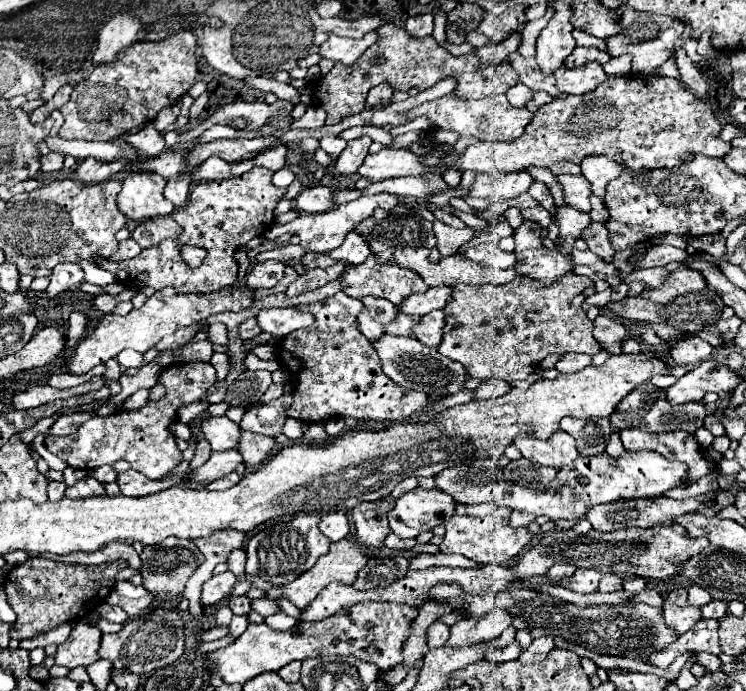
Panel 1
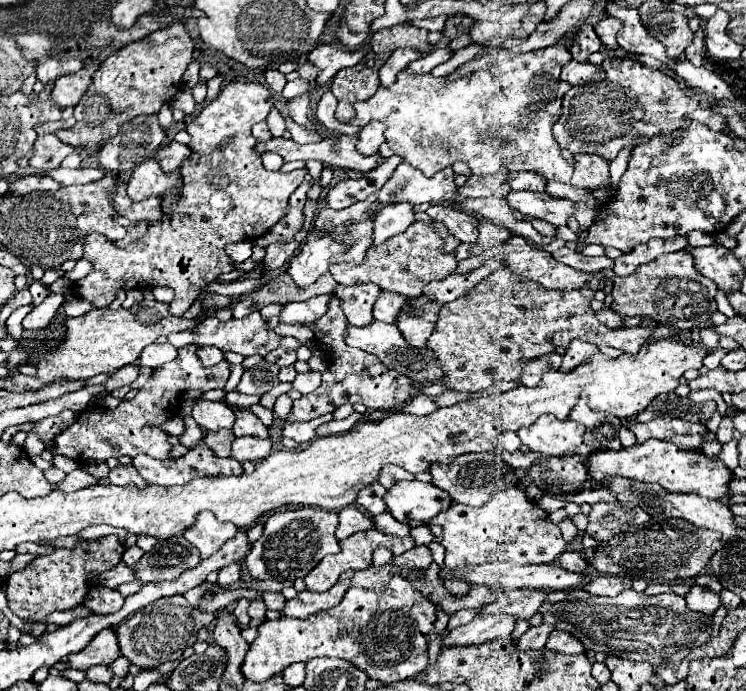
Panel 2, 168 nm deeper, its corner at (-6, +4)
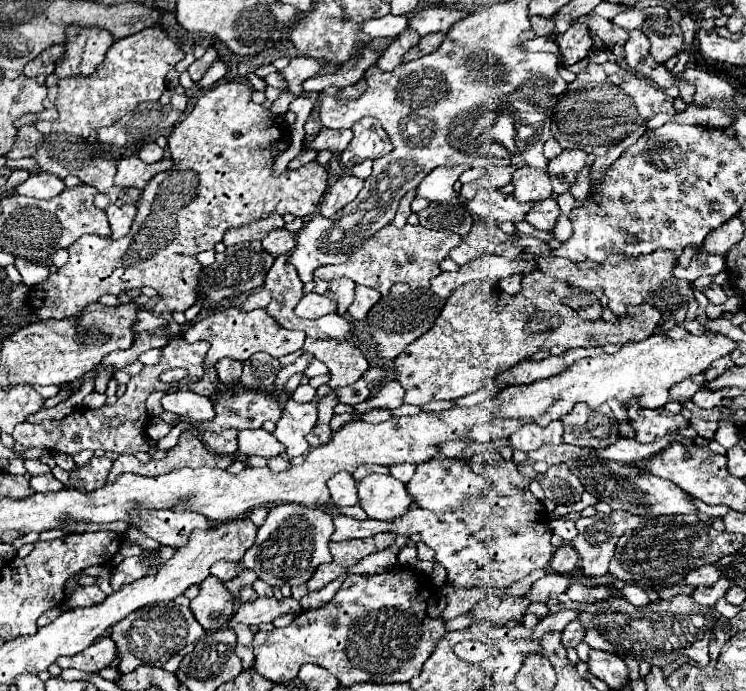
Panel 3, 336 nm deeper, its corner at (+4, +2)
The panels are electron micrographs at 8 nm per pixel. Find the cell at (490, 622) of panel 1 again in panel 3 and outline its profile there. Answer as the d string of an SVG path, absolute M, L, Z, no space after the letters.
M549 573L547 577L539 579L533 587L531 593L527 593L527 599L531 601L547 601L551 597L557 597L559 593L565 593L573 583L573 577L569 575L557 575L557 573Z

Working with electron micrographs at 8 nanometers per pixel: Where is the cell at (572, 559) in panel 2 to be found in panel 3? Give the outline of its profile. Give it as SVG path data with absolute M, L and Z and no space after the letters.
M565 543L565 545L561 545L557 551L555 551L555 555L553 555L553 559L551 559L551 569L555 571L555 573L561 573L561 575L569 575L569 573L573 573L575 569L577 569L577 563L579 563L579 555L569 543Z

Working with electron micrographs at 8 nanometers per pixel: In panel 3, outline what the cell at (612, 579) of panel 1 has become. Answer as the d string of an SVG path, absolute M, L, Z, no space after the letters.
M573 583L567 595L571 601L577 601L577 603L595 603L595 601L607 599L609 589L589 589L583 583Z

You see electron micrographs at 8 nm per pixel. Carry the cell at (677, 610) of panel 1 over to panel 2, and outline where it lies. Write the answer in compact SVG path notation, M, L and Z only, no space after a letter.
M699 585L691 587L691 591L685 595L685 601L687 601L689 611L697 611L703 615L713 615L715 609L721 605L717 593L709 591L705 587L699 587Z

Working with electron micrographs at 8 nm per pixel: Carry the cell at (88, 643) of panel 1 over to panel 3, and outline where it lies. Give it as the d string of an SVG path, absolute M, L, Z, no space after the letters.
M103 637L99 641L95 641L95 645L87 647L85 651L73 655L73 657L61 657L57 659L57 665L61 669L79 669L85 673L97 673L105 667L109 667L117 657L117 649L115 643L109 637Z

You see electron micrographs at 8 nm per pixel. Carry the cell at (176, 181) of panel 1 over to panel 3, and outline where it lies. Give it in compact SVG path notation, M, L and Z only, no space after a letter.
M147 143L147 145L143 145L141 149L139 149L139 153L137 153L137 157L141 159L141 161L145 161L145 163L153 163L153 161L161 161L161 155L163 155L165 151L157 145L157 143Z

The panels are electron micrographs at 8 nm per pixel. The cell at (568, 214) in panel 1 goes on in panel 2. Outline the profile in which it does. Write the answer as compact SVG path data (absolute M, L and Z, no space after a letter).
M511 191L507 195L509 207L521 211L523 215L545 219L555 227L567 225L571 217L575 217L575 203L561 197L551 197L547 193L533 191Z

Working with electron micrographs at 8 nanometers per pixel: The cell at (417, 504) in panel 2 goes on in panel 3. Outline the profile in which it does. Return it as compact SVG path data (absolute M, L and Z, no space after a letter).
M367 475L357 481L357 491L359 505L371 519L393 521L413 505L405 485L391 475Z

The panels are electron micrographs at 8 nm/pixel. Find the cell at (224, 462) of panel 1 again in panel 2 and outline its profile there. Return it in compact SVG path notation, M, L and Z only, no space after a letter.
M239 437L233 441L231 447L231 457L239 459L239 463L245 461L259 461L271 453L271 439L251 439L249 437Z

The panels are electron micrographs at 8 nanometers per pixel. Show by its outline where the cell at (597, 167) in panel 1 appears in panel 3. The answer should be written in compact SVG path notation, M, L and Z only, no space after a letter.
M563 149L547 165L547 175L551 179L555 193L567 193L569 185L575 181L577 173L585 167L587 153L581 149Z

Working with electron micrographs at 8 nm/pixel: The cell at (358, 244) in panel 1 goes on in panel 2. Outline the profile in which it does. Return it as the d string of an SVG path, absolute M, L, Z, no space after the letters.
M397 203L391 207L383 207L373 221L373 243L371 245L377 247L391 235L403 233L413 221L415 221L415 215L413 215L411 203Z

